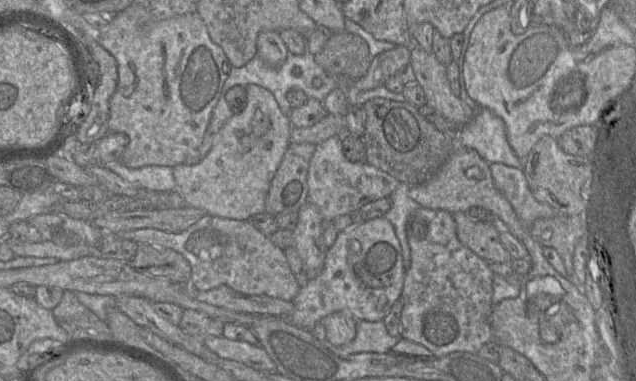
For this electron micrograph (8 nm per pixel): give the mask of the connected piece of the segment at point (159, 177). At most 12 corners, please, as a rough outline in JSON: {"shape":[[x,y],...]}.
{"shape":[[120,161],[104,166],[136,187],[176,189],[173,168],[129,168]]}

